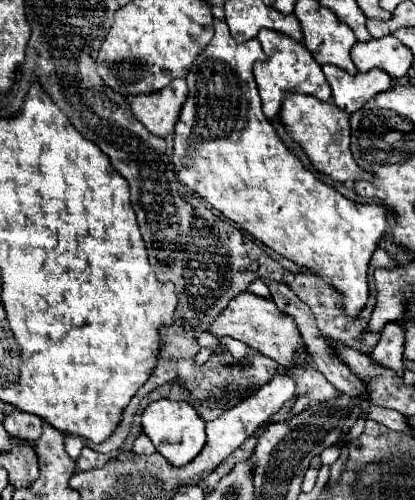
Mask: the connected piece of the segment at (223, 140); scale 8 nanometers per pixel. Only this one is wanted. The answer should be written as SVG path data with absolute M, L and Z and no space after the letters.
M215 20L215 36L211 44L187 74L189 96L175 124L175 174L185 186L195 190L197 196L207 200L241 230L283 258L311 270L335 288L343 298L345 316L359 316L369 298L369 260L387 230L385 208L377 204L357 204L343 198L329 184L323 184L317 178L317 172L305 168L301 160L279 140L275 128L261 112L261 98L253 80L253 62L259 58L263 58L263 50L257 38L237 44L231 38L227 24Z

